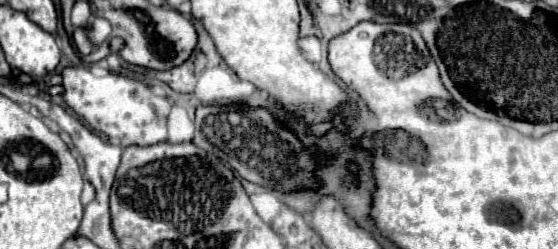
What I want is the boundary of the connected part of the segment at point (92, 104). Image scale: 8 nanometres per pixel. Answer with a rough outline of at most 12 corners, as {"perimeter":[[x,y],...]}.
{"perimeter":[[64,68],[64,102],[122,148],[166,140],[168,98]]}

